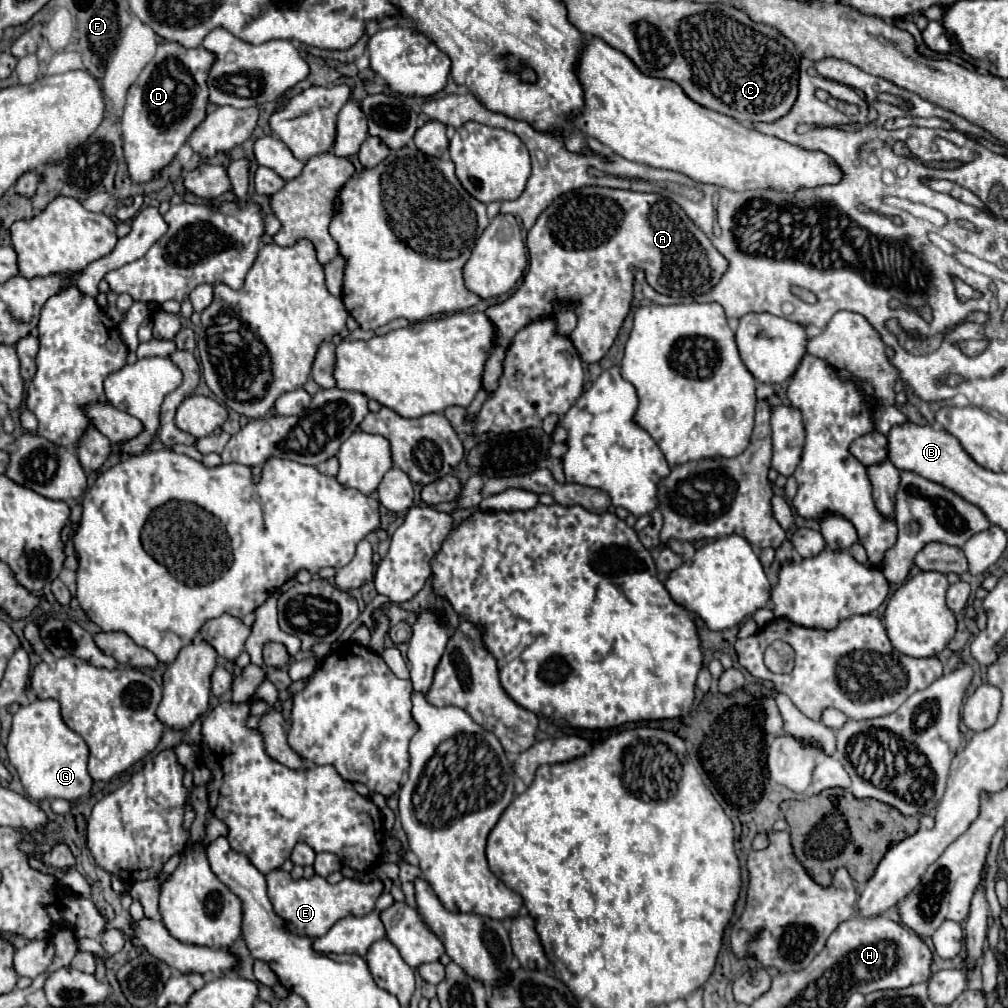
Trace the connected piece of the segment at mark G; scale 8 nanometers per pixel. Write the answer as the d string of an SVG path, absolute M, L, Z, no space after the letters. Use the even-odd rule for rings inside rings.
M34 698L28 706L20 706L12 718L12 730L8 736L6 752L26 792L34 800L44 798L76 800L88 794L92 788L92 778L86 770L88 746L76 732L72 732L64 724L58 700Z

